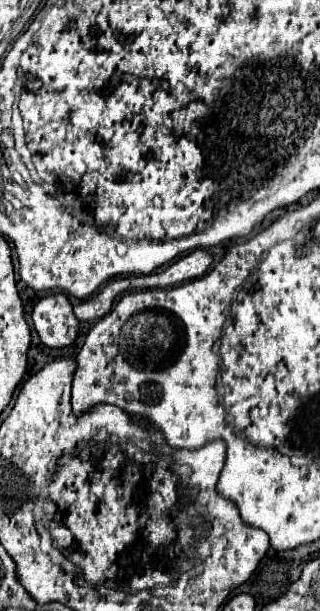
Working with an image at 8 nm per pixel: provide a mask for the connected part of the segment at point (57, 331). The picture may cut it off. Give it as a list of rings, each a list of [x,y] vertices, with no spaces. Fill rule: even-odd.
[[[64,293],[42,297],[32,309],[32,323],[40,341],[50,347],[68,347],[78,335],[78,319]]]

